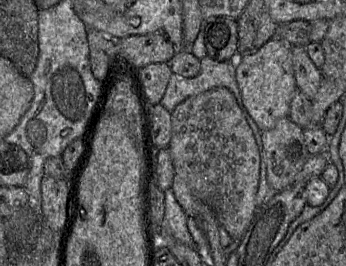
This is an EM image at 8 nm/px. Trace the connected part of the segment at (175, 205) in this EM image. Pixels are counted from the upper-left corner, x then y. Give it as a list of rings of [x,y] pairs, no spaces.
[[[172,188],[164,191],[164,203],[163,228],[158,228],[157,230],[164,230],[166,235],[170,235],[173,239],[188,246],[196,247],[187,228],[187,215],[176,200]]]

